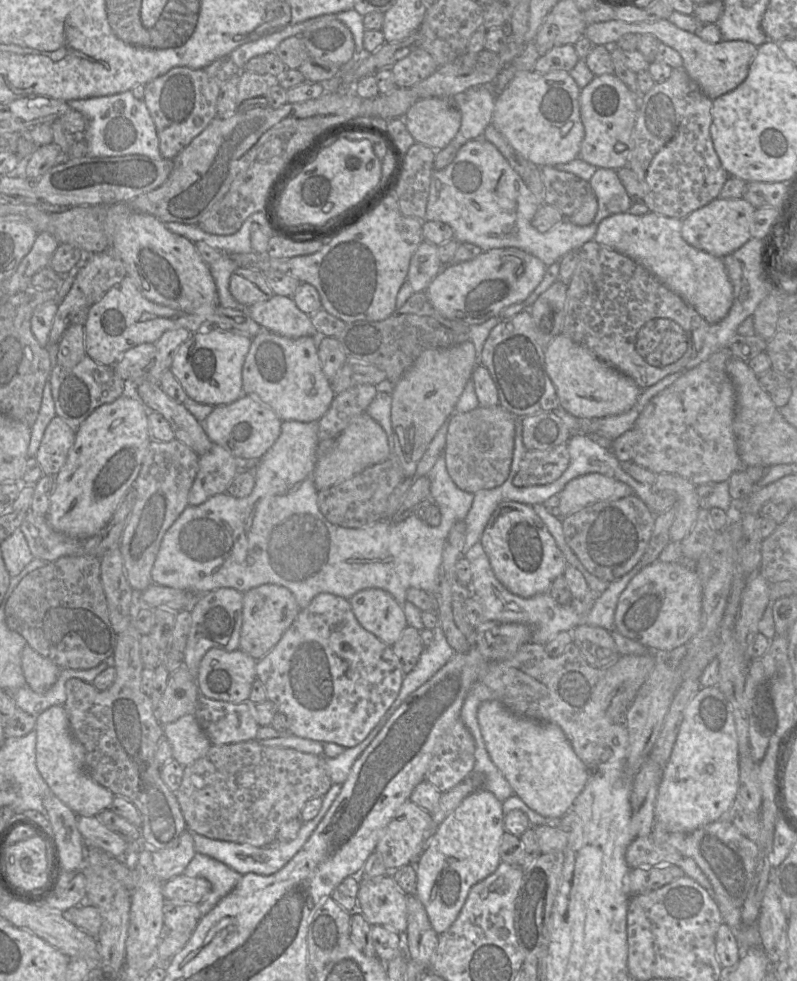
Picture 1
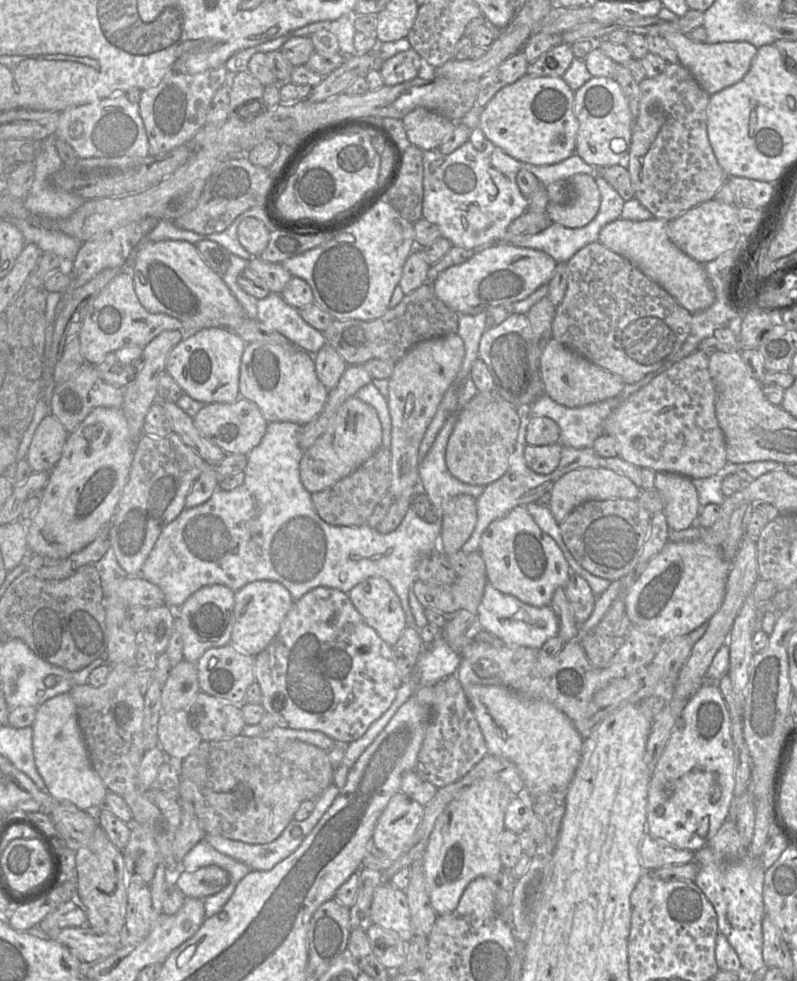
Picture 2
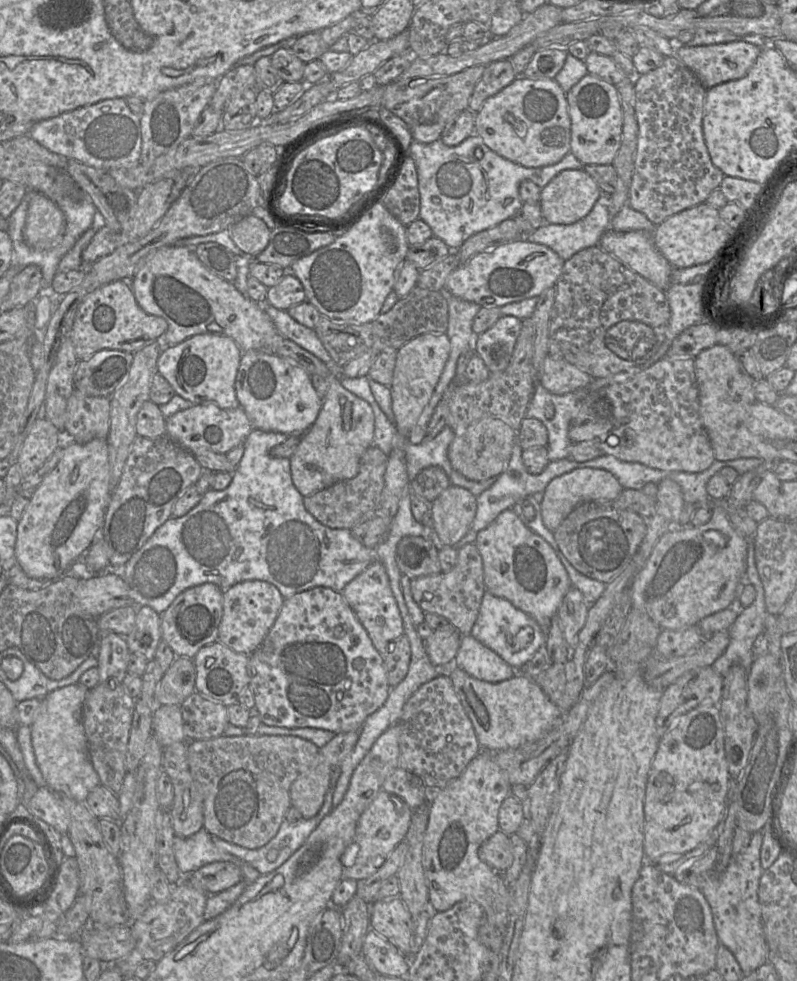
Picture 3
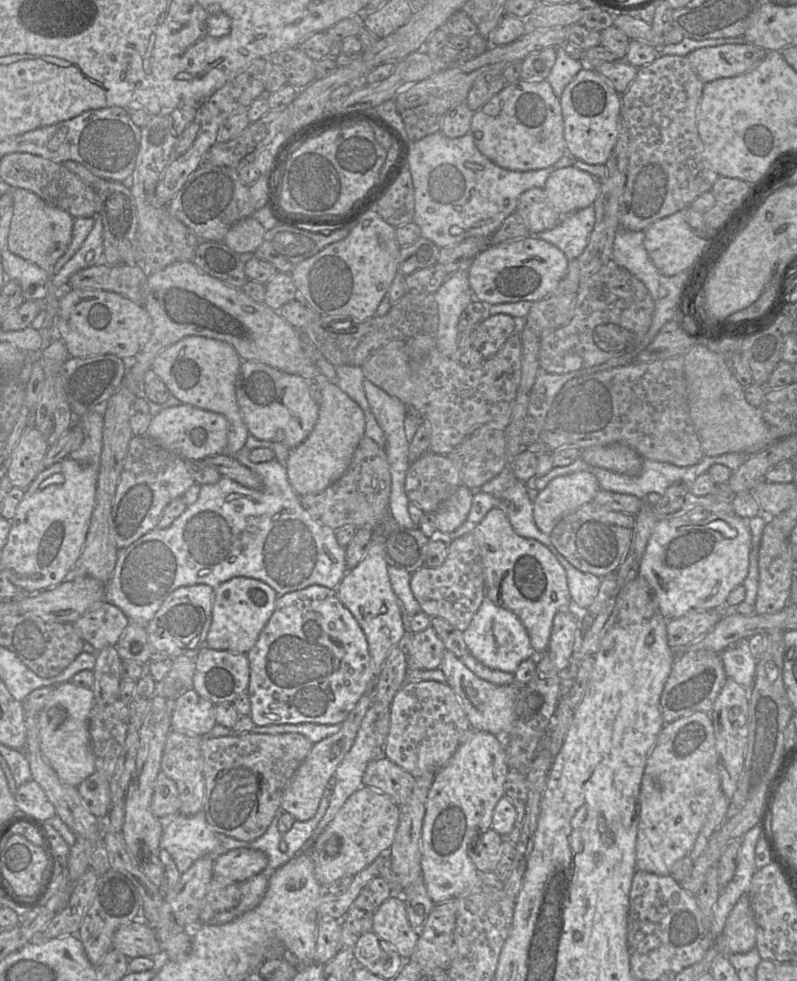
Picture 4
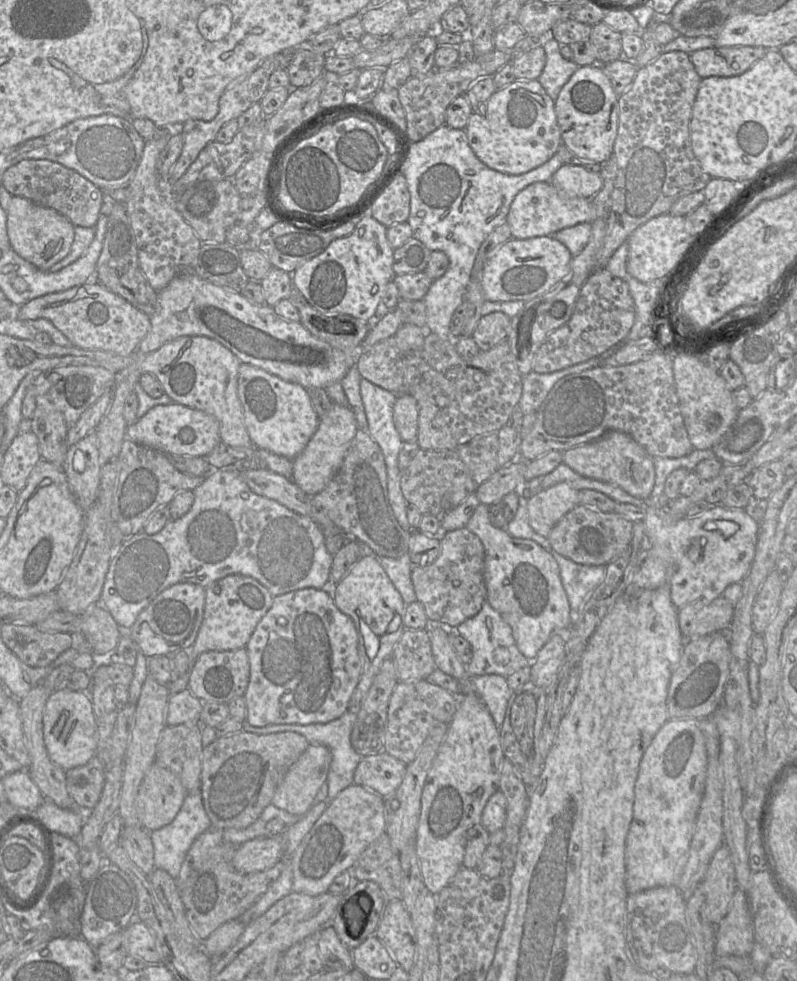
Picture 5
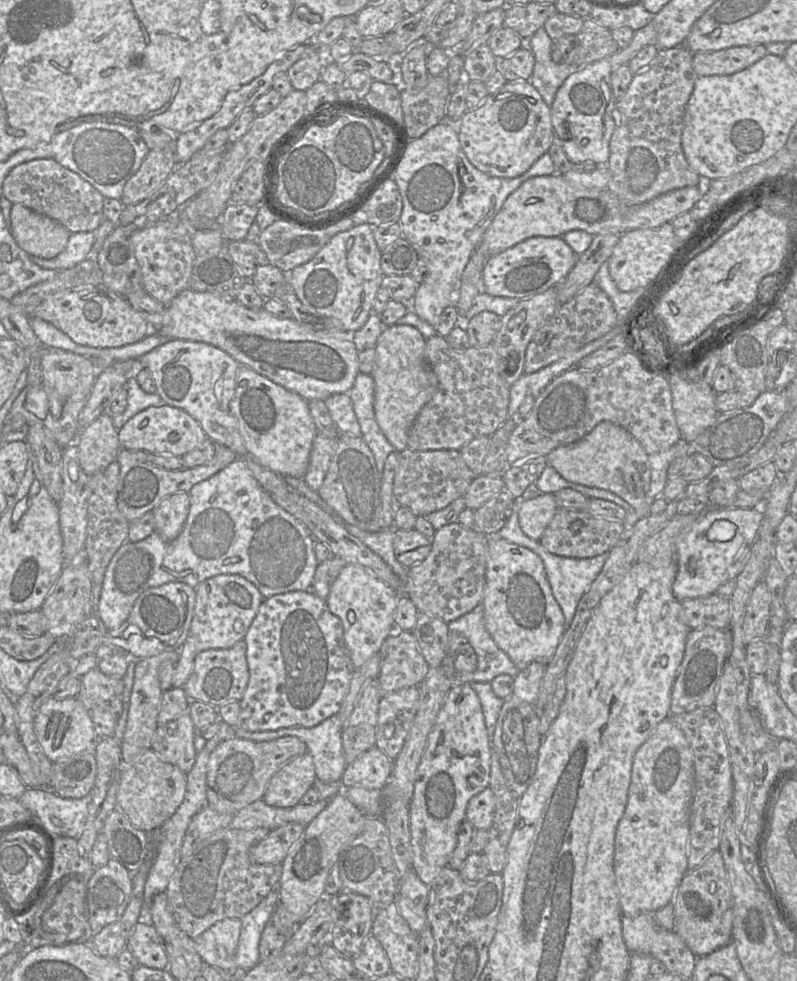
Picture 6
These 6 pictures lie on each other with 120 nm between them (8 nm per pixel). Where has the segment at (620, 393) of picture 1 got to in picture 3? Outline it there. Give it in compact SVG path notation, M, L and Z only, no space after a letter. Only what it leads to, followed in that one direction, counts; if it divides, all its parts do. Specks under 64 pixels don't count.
M547 356L544 360L541 385L557 395L570 393L588 385L593 379L571 363Z

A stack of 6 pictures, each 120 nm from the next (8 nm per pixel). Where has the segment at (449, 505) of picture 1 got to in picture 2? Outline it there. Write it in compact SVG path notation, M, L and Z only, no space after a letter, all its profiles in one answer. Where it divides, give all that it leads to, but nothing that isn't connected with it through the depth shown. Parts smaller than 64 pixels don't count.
M451 414L447 418L428 453L418 465L419 492L424 493L429 499L437 522L442 522L444 507L451 497L467 494L477 499L485 488L459 481L446 467L445 450L456 420L457 414Z

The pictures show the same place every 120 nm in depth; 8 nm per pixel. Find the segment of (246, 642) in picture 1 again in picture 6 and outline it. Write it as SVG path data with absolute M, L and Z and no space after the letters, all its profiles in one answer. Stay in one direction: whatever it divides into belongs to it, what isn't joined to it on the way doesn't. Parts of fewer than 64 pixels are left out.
M217 575L199 584L195 590L194 616L174 667L173 688L183 687L193 670L197 654L208 649L228 649L243 640L264 600L258 588L240 575Z

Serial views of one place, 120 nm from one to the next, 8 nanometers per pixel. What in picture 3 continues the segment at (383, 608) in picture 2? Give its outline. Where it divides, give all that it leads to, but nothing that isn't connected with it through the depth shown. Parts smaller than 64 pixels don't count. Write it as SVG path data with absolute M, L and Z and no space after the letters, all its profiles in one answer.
M378 561L371 563L344 587L342 595L368 633L373 646L384 656L392 642L404 634L403 621L384 566Z

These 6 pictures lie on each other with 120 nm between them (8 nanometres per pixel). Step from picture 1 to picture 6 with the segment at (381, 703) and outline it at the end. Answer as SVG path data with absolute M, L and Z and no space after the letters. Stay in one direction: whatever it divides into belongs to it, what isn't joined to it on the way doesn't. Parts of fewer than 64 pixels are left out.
M311 590L265 598L244 639L249 680L239 702L239 728L258 732L314 727L339 712L349 690L354 666L345 643L342 622L329 610L326 599L318 597Z

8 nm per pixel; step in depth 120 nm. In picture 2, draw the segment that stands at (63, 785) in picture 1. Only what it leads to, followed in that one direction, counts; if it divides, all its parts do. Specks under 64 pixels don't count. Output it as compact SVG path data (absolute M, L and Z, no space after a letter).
M70 693L56 695L40 705L32 729L35 764L48 793L56 800L69 801L84 811L98 808L108 788L93 768Z

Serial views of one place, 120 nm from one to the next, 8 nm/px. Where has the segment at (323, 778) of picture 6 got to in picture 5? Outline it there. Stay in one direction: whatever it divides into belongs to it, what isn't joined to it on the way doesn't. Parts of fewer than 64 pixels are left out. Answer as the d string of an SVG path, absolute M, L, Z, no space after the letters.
M345 711L339 718L327 723L300 724L273 724L264 727L254 727L244 721L242 731L251 732L258 735L266 735L279 732L296 732L303 735L310 745L323 745L331 753L331 763L327 775L328 797L327 801L333 800L343 789L353 784L354 772L362 757L355 752L350 743L350 734L356 720L356 713Z

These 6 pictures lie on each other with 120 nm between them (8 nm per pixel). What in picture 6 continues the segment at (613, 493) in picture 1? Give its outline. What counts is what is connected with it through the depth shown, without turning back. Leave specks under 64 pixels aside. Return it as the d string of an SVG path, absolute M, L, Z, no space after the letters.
M542 493L536 498L521 500L518 513L521 530L539 541L558 509L554 493Z

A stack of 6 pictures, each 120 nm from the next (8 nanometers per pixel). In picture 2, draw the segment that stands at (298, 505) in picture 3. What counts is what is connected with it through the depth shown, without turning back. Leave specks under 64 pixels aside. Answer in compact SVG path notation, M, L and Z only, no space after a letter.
M294 422L268 423L265 435L261 442L247 454L248 461L247 466L243 471L245 474L243 484L231 491L224 491L218 488L205 503L193 508L185 508L175 520L162 530L154 547L144 562L139 575L161 589L165 597L165 605L169 608L179 608L196 591L202 587L214 584L224 585L233 592L236 592L243 586L254 581L276 581L289 591L293 601L297 601L304 594L316 587L328 587L348 593L355 585L361 583L367 578L382 577L389 582L399 598L401 607L405 613L406 621L409 621L410 627L415 627L415 620L408 603L408 591L412 587L412 584L417 580L416 566L420 558L438 550L439 548L442 522L437 522L436 519L432 524L426 523L423 519L418 517L410 506L400 525L394 531L387 534L381 534L375 528L371 528L367 524L362 526L332 526L327 524L318 516L312 503L311 494L305 489L300 479L300 461L304 453L304 450L299 444L301 432L302 426Z

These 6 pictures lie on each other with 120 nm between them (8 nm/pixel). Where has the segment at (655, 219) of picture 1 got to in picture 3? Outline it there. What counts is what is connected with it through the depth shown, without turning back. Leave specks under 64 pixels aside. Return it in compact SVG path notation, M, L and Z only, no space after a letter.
M607 229L599 246L660 290L668 288L673 266L656 248L651 233Z

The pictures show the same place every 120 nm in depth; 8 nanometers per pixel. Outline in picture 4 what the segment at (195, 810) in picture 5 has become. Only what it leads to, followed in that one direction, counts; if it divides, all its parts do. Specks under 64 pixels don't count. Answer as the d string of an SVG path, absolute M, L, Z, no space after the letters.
M203 810L193 815L178 813L163 821L160 848L169 852L180 874L202 856L217 857L228 851L218 842Z

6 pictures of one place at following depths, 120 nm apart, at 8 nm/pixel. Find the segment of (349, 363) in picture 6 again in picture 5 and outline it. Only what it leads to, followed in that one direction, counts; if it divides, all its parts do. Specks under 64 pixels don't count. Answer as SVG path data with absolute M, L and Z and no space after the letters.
M193 273L176 276L160 292L157 307L150 316L150 330L140 343L134 356L144 356L165 343L184 336L206 336L228 348L243 364L259 367L285 381L297 383L311 390L326 388L341 382L348 370L356 363L356 355L348 355L313 336L301 322L286 320L267 304L254 304L237 293L201 279Z

